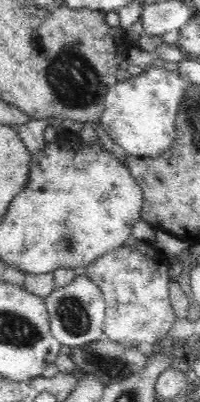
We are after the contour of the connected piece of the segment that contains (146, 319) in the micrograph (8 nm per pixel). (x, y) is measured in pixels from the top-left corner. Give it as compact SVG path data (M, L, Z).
M137 242L135 245L122 245L116 250L111 250L85 267L85 274L96 286L100 287L105 298L104 338L129 344L129 346L149 347L169 334L174 323L178 320L170 301L170 289L168 289L172 282L168 273L172 262L173 260L168 259L153 243Z

